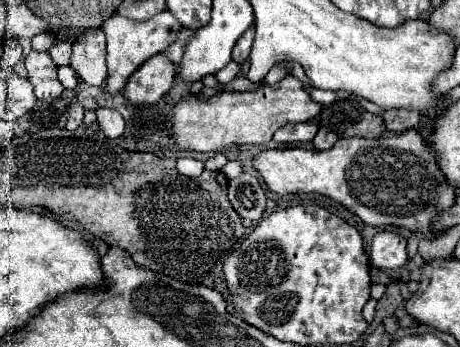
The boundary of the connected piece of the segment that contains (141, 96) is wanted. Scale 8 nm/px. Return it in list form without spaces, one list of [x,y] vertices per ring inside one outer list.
[[[159,53],[145,61],[123,87],[123,97],[127,103],[143,105],[143,103],[157,103],[169,89],[175,77],[175,65]]]

